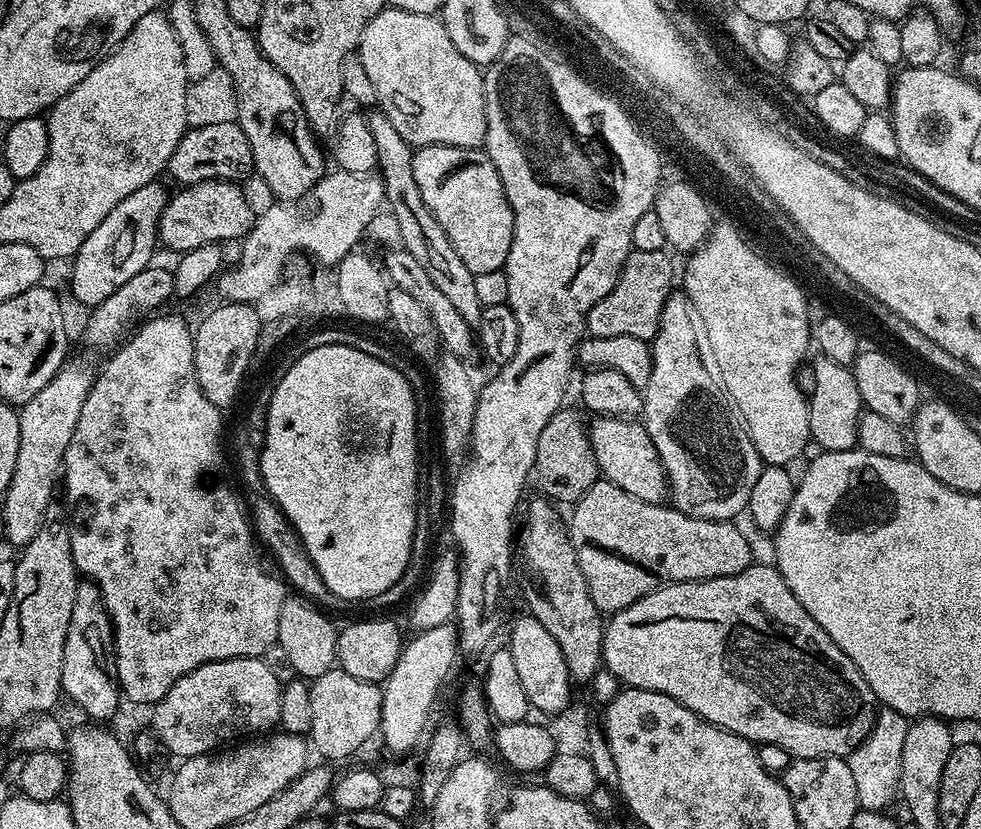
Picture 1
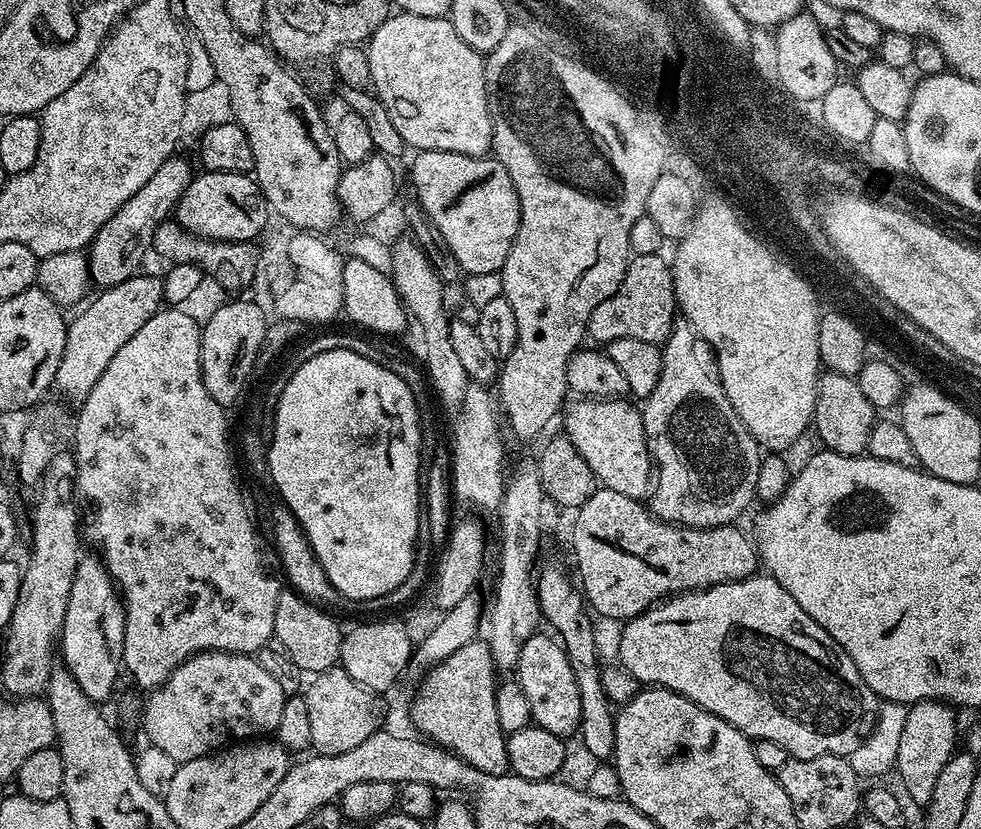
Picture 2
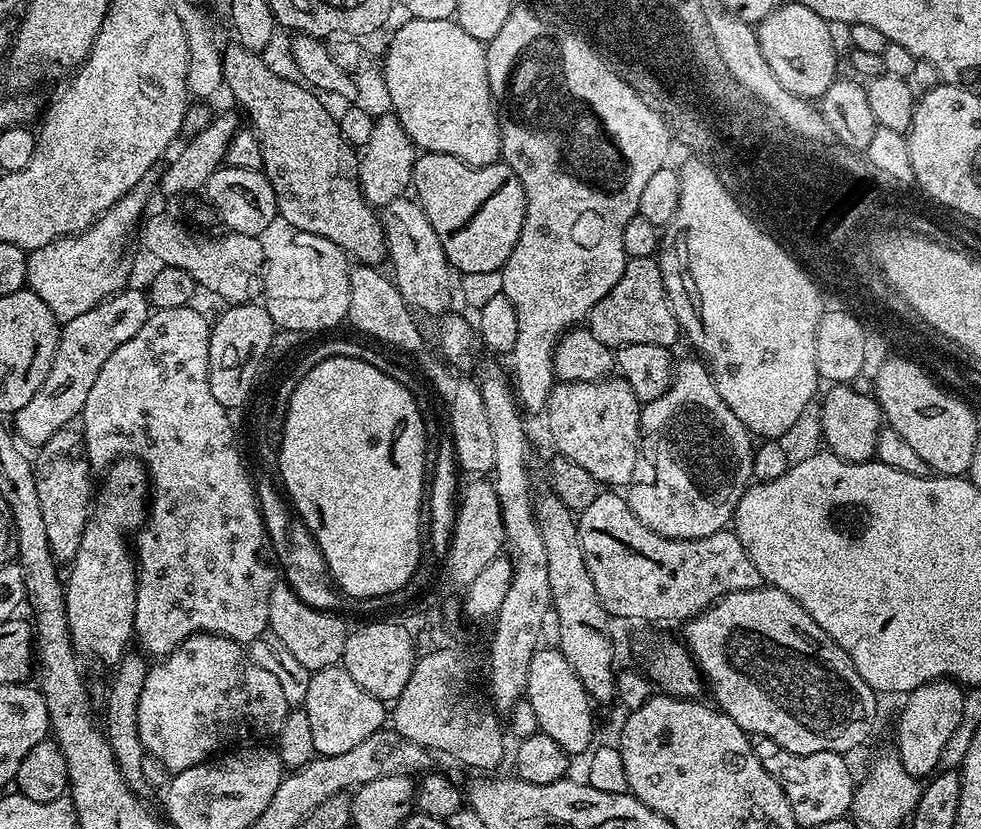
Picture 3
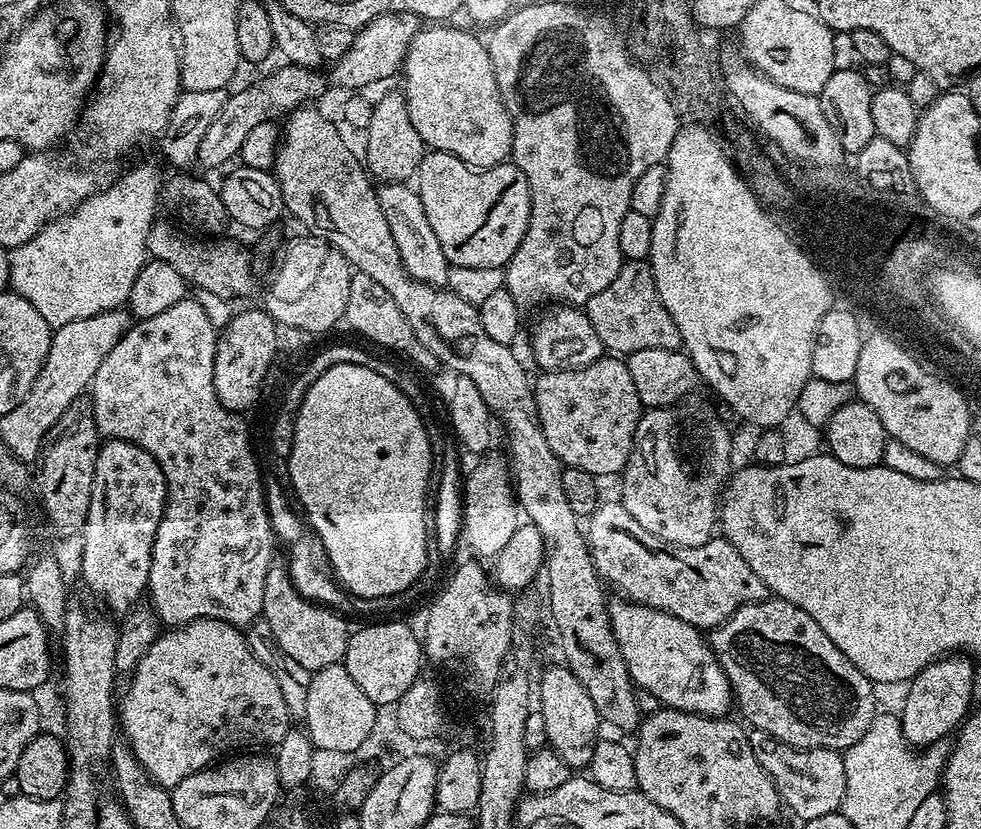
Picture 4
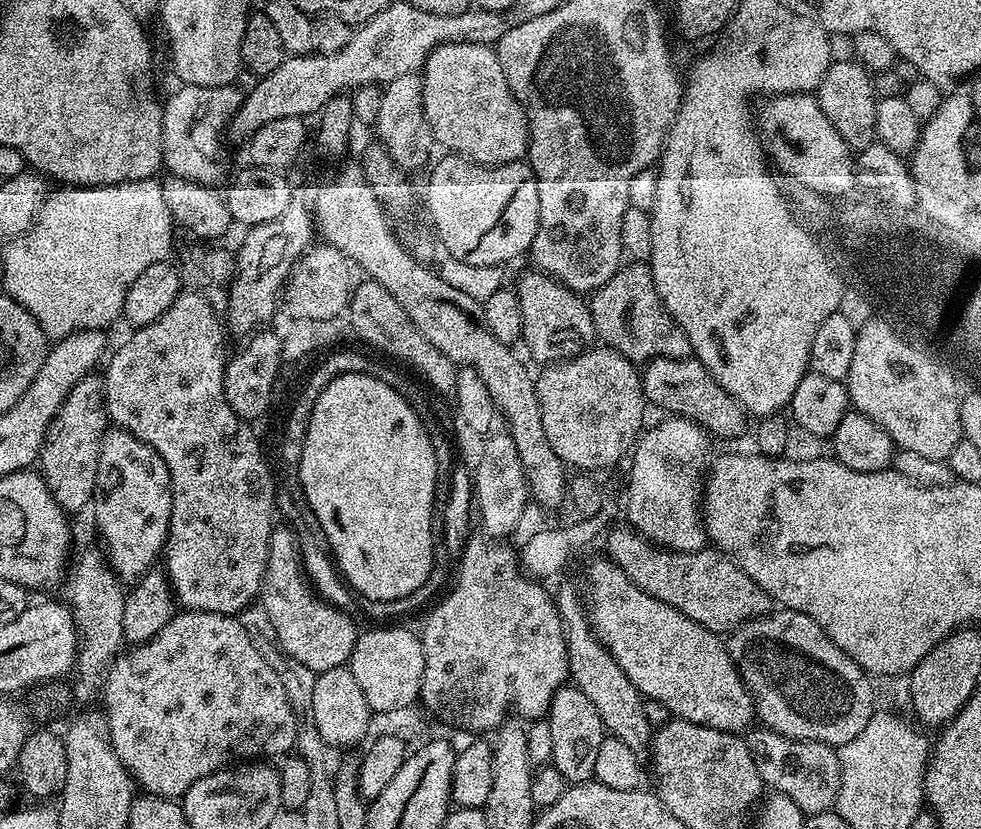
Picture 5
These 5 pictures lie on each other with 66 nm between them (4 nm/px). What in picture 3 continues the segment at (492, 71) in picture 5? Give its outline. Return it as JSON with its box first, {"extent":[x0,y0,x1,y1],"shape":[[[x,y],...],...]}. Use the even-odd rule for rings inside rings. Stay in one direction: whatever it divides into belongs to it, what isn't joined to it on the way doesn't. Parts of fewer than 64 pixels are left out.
{"extent":[384,18,501,168],"shape":[[[408,18],[405,21],[405,24],[393,34],[392,41],[388,44],[388,53],[384,56],[384,88],[388,91],[389,102],[392,103],[391,111],[399,118],[400,124],[407,130],[408,136],[412,139],[417,149],[424,152],[450,154],[462,161],[463,164],[469,164],[472,168],[481,168],[487,164],[497,163],[501,159],[500,120],[496,116],[496,105],[492,102],[492,91],[490,90],[490,82],[486,74],[488,49],[485,41],[478,38],[470,38],[470,34],[466,34],[466,30],[462,30],[462,26],[457,24],[455,19],[452,18],[446,20],[417,20],[415,18]]]}

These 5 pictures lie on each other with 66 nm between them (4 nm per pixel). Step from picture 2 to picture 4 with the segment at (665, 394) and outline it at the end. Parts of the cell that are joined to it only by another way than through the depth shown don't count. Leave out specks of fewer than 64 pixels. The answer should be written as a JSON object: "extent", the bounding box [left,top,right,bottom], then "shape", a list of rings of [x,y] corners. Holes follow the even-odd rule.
{"extent":[619,400,734,548],"shape":[[[695,400],[671,404],[665,408],[650,408],[641,415],[634,434],[632,453],[619,477],[619,503],[630,510],[634,522],[638,522],[642,530],[655,532],[669,546],[693,548],[713,539],[715,532],[712,531],[718,528],[722,493],[734,471],[732,436],[727,426],[710,405]]]}

